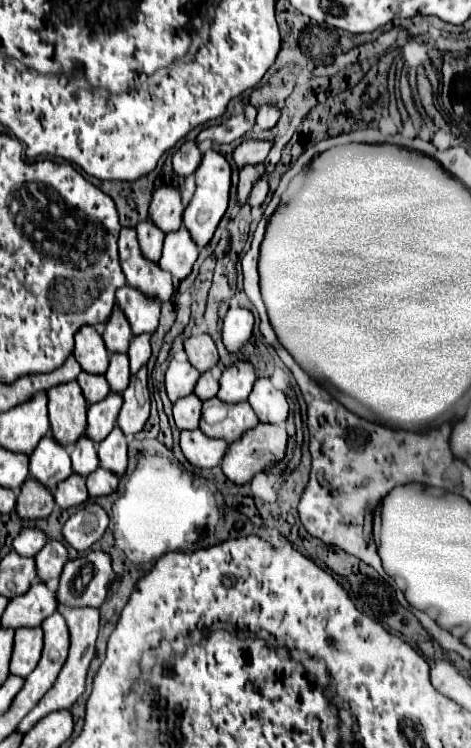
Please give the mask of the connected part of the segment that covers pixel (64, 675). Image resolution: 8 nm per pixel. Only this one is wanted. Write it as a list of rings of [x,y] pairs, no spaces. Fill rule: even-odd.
[[[65,604],[59,606],[61,616],[67,620],[69,626],[69,634],[71,634],[71,648],[69,648],[69,658],[65,662],[65,666],[61,668],[53,688],[39,700],[39,704],[25,716],[25,720],[19,724],[21,732],[27,732],[31,726],[37,724],[37,720],[41,720],[45,714],[55,712],[55,710],[63,710],[63,708],[71,708],[71,704],[85,692],[85,682],[87,682],[87,670],[91,660],[95,658],[95,640],[99,634],[99,608],[67,608]]]

